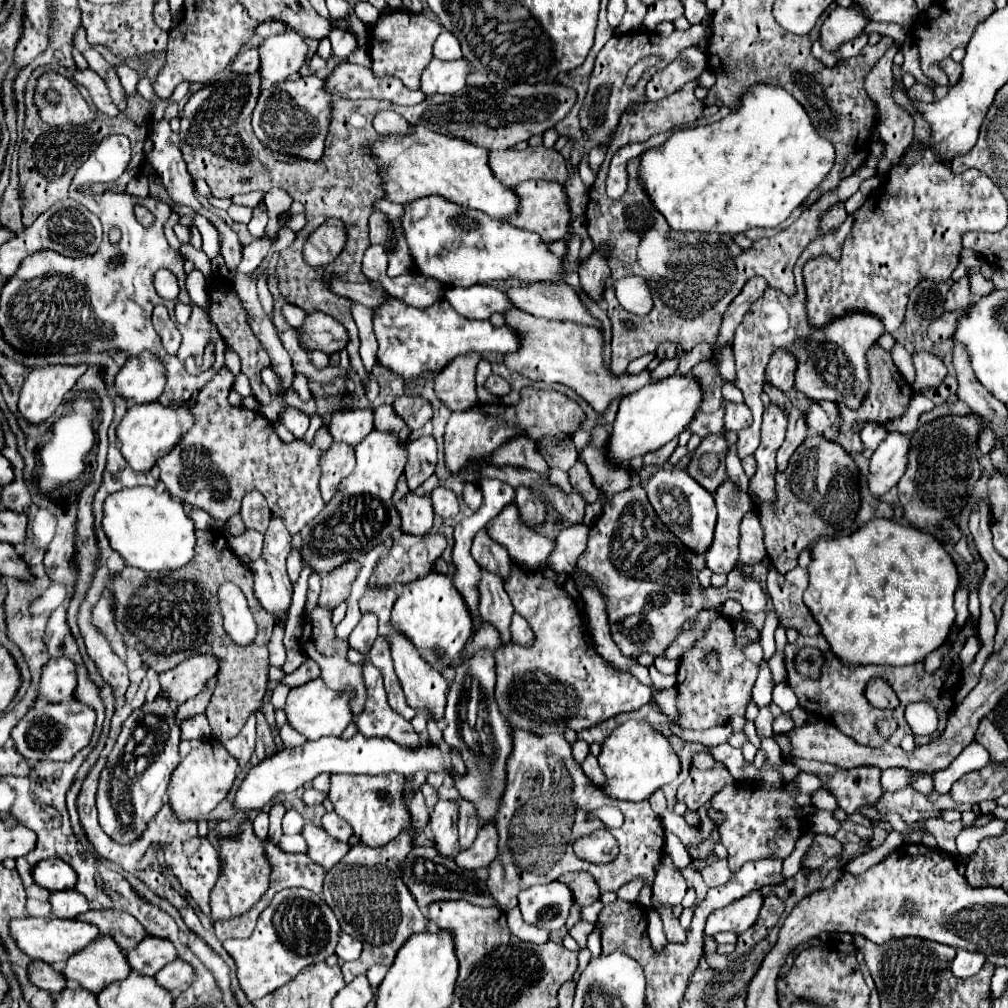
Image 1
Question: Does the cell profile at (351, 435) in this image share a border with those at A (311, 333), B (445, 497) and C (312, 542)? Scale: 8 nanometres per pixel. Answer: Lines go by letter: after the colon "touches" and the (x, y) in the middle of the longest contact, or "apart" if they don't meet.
A: apart
B: apart
C: touches (363, 439)

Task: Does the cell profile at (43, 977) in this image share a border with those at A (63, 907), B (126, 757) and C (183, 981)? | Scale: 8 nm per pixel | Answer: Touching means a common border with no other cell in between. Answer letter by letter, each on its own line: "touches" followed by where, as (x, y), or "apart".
A: apart
B: apart
C: apart

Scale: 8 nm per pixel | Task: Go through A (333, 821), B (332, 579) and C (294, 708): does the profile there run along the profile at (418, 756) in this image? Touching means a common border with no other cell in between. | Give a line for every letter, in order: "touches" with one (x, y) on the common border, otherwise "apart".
A: apart
B: apart
C: touches (324, 736)

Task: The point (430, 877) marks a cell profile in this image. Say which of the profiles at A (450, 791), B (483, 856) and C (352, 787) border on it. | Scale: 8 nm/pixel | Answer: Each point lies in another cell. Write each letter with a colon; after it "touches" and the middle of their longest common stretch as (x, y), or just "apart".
A: apart
B: touches (461, 867)
C: touches (422, 846)

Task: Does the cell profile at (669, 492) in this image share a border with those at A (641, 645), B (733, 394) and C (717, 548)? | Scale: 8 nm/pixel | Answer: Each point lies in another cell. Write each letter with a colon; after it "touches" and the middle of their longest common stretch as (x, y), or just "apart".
A: touches (666, 526)
B: apart
C: touches (714, 523)

